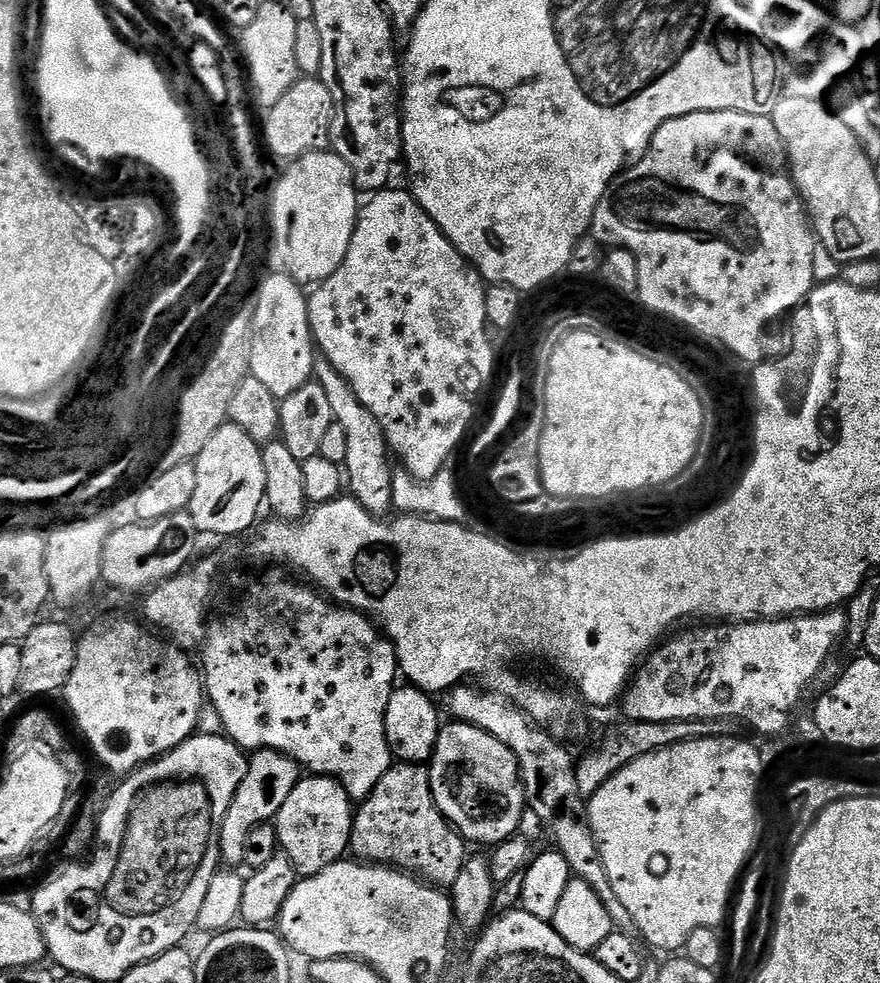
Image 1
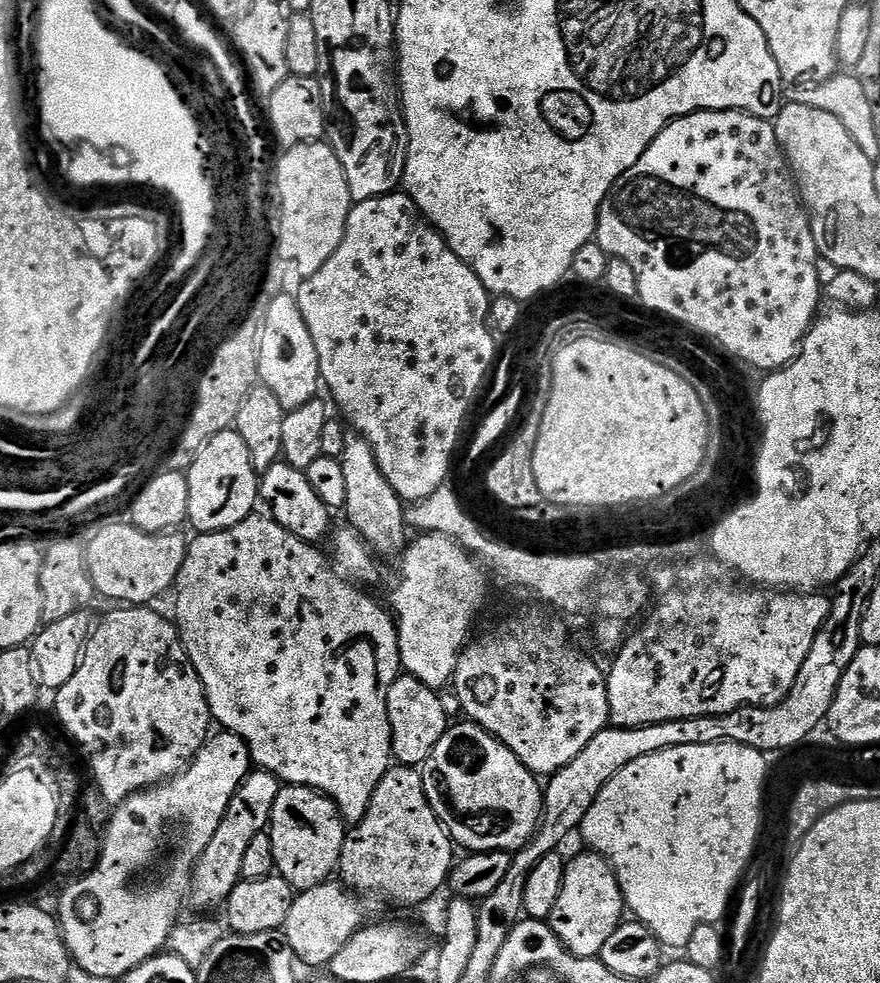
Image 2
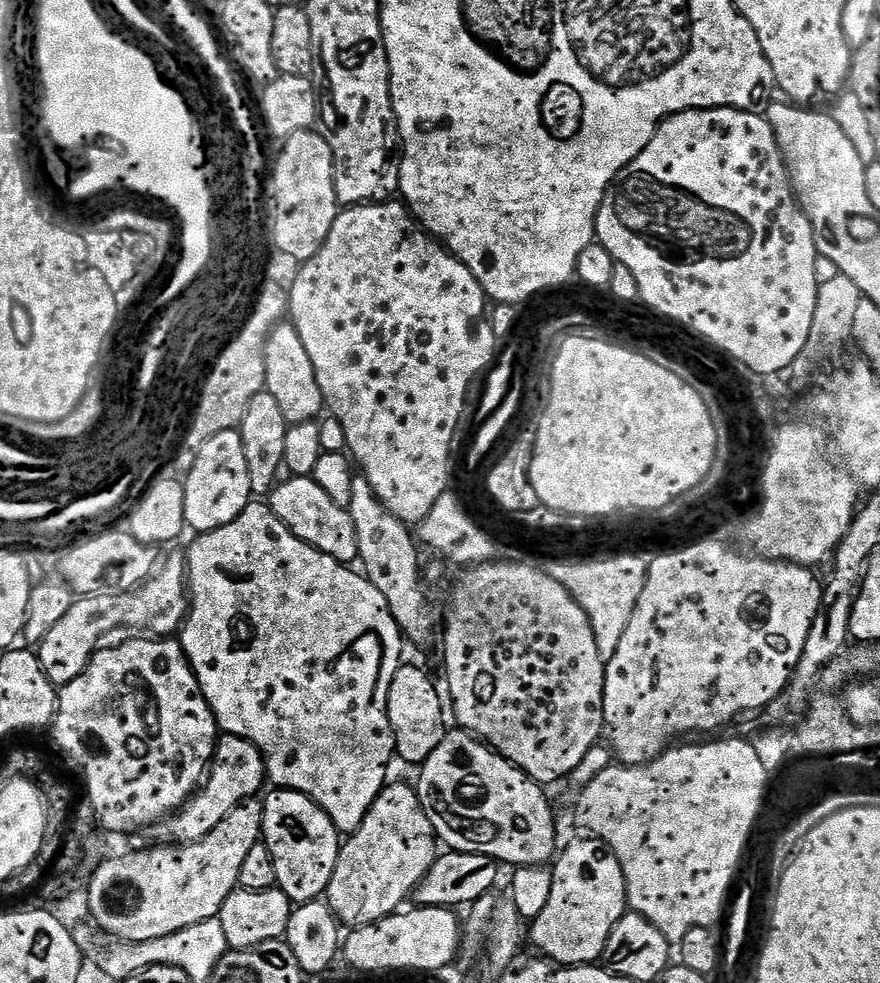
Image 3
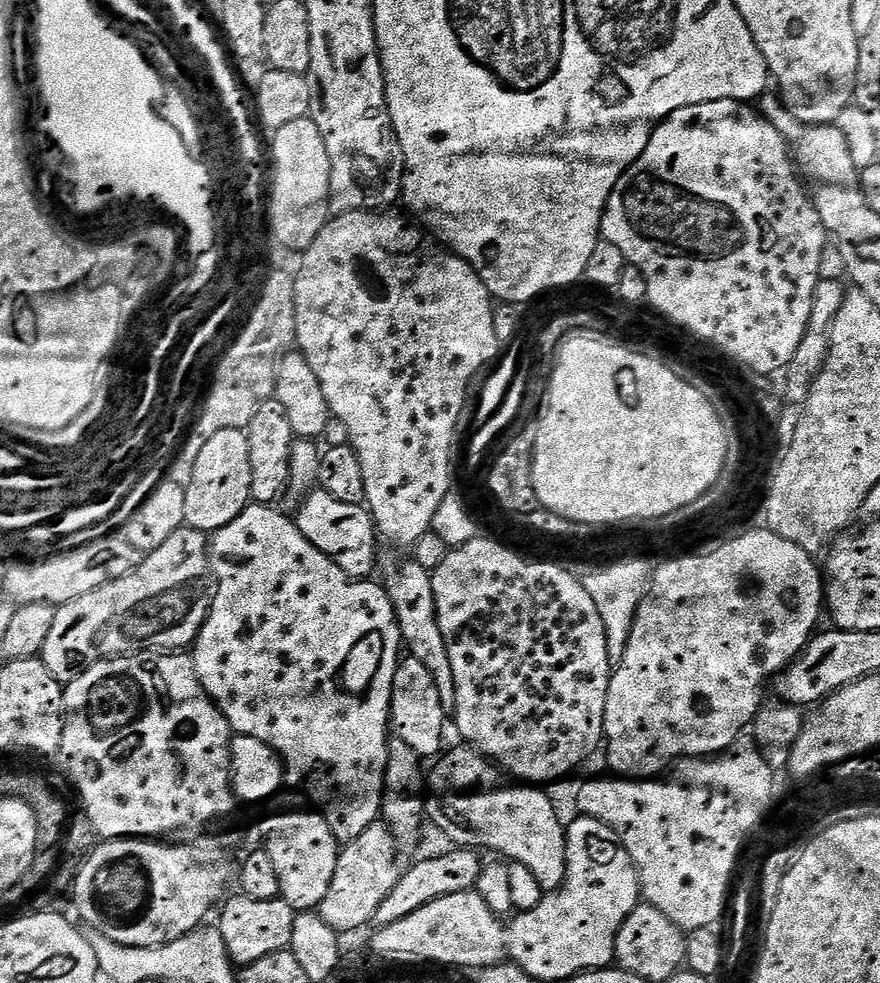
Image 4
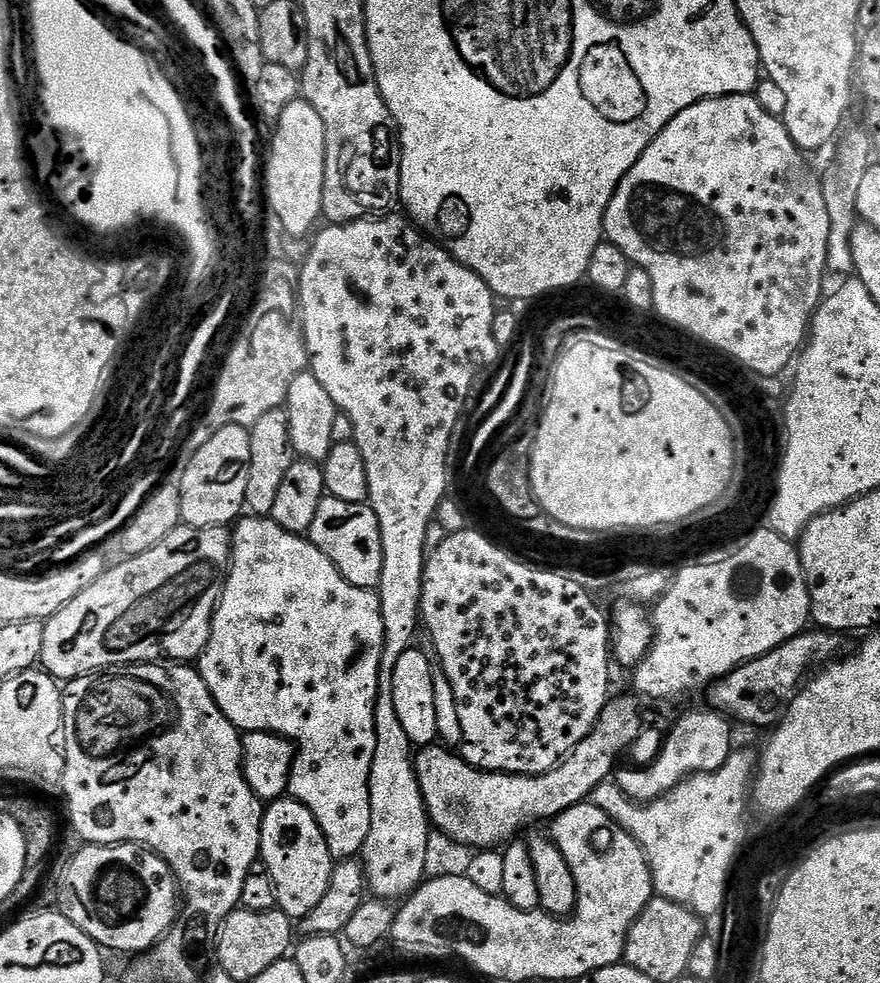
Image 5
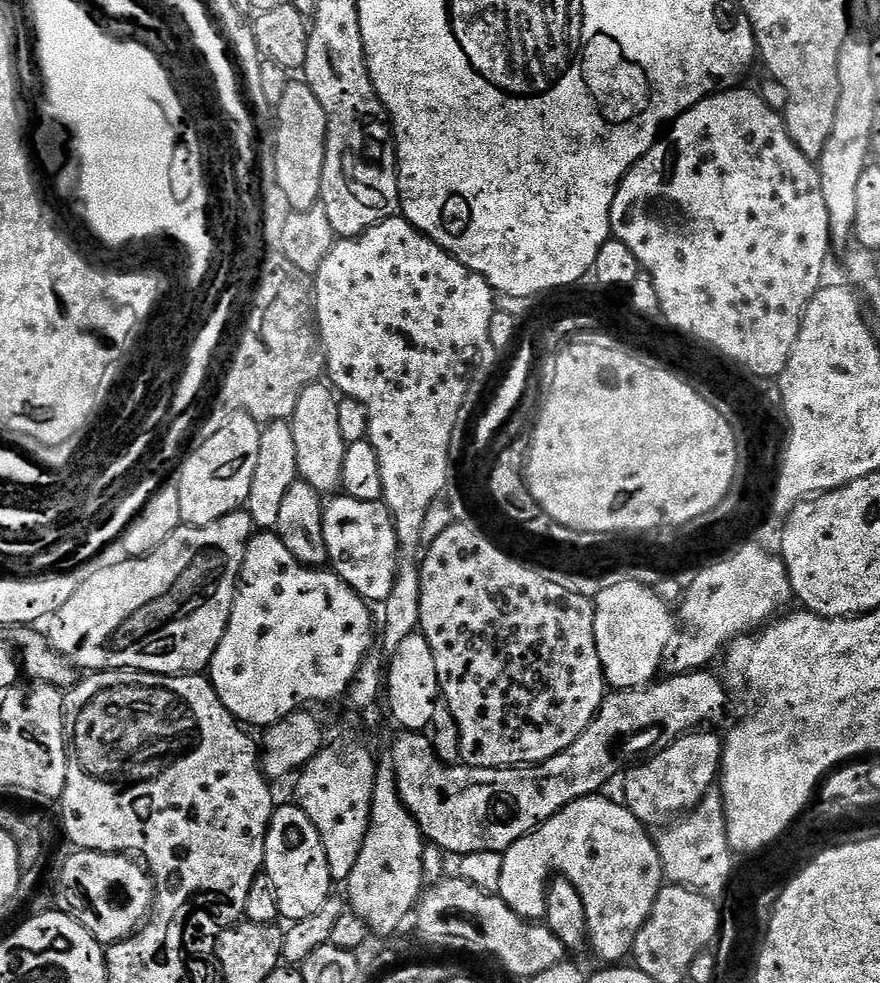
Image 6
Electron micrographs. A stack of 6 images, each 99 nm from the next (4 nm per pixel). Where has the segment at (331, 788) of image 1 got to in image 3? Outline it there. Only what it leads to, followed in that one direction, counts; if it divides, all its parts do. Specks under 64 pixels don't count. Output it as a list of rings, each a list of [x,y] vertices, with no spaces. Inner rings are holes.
[[[276,788],[264,801],[263,843],[268,845],[270,854],[274,854],[274,871],[277,872],[276,887],[290,897],[293,905],[310,904],[319,901],[330,886],[330,878],[334,878],[334,866],[338,862],[342,834],[334,826],[334,822],[306,794],[291,792],[289,788]]]

